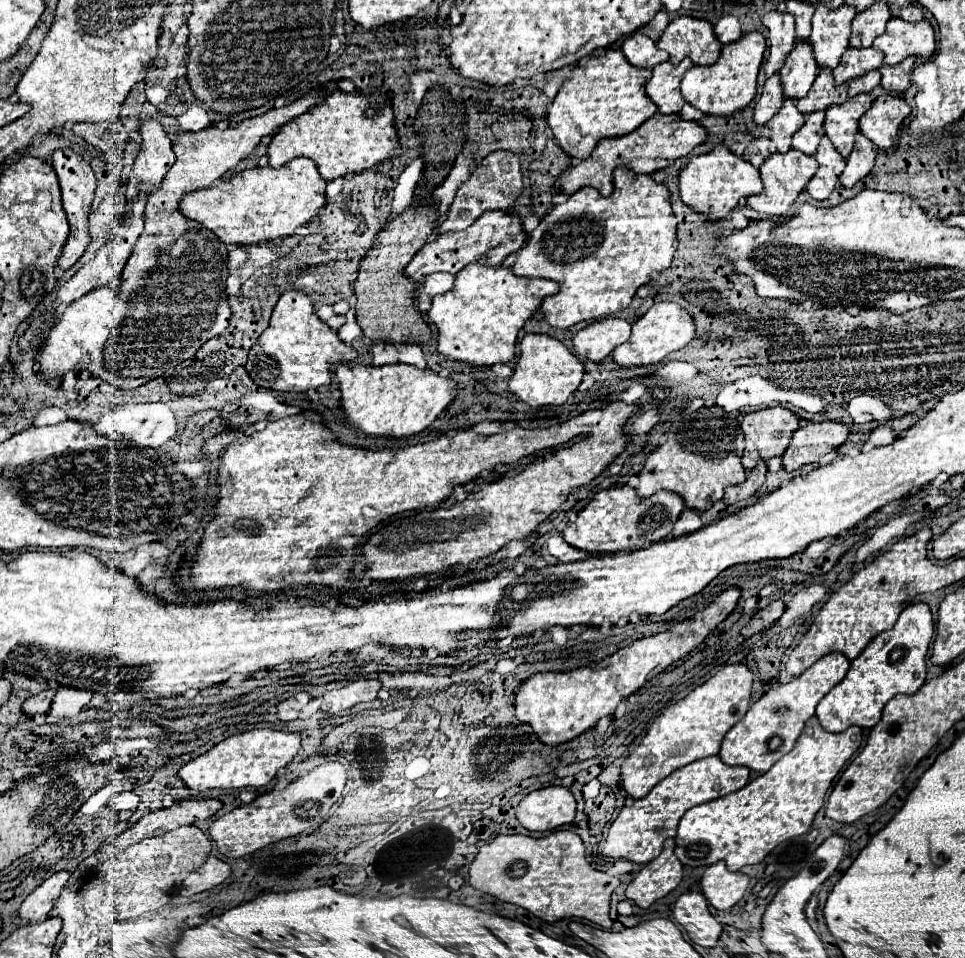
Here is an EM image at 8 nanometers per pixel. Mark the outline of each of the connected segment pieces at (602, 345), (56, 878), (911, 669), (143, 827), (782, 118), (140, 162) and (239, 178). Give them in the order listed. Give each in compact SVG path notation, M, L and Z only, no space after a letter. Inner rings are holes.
M607 317L587 325L573 339L573 347L581 357L591 361L603 361L613 349L631 337L631 325L625 319Z
M59 871L55 875L51 875L47 881L43 881L21 905L21 919L29 921L29 923L35 923L37 919L41 917L47 917L49 911L53 909L55 901L59 899L61 895L61 889L65 887L69 879L69 873L67 871Z
M915 603L903 609L893 629L877 635L863 653L851 661L845 679L829 691L817 705L817 719L823 729L841 733L851 725L873 727L881 719L881 711L889 699L899 693L915 693L925 683L925 655L933 637L931 609L925 603Z
M217 799L177 801L169 809L159 809L155 813L147 813L131 829L127 829L121 835L117 835L113 843L115 843L115 847L125 849L125 847L129 847L133 843L139 843L141 839L165 835L165 833L169 833L169 831L173 831L177 827L193 825L195 821L209 819L221 807L223 807L223 803L217 801Z
M785 99L781 111L767 123L769 139L777 145L779 153L787 153L791 149L791 137L795 131L799 131L805 123L805 115L797 111L797 105L793 99Z
M141 121L141 149L133 165L127 187L127 201L135 201L139 193L153 193L159 189L165 173L175 163L175 153L165 129L157 121Z
M299 157L281 169L255 167L235 173L231 179L219 181L209 189L193 191L183 197L181 213L213 231L223 243L257 245L293 235L295 229L309 223L325 203L325 179L321 179L311 159Z

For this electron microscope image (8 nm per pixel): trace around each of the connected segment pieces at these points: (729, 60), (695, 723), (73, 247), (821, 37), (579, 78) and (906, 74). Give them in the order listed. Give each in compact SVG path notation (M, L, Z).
M757 31L743 35L735 43L723 45L723 51L713 65L707 67L695 65L687 69L681 81L683 99L691 103L695 109L703 111L705 115L715 115L715 117L725 117L739 109L745 109L755 97L757 73L763 61L763 51L765 51L765 37Z
M729 665L717 671L709 681L693 689L685 699L667 707L649 727L643 741L621 765L621 785L633 797L645 797L661 779L675 769L685 767L697 759L719 755L725 733L743 719L749 709L753 673L747 665Z
M69 147L55 149L53 155L51 155L51 161L53 161L53 167L55 167L57 177L59 177L63 209L65 209L69 225L71 225L67 245L63 247L63 253L59 257L59 271L67 271L69 267L73 267L79 261L79 257L85 253L87 245L91 243L91 237L89 237L89 211L91 211L91 203L93 203L93 193L95 193L95 187L97 187L97 177L93 173L93 169L89 167L89 163L81 155L77 155L75 151L71 151Z
M819 3L815 7L811 47L819 67L835 69L841 63L841 55L849 47L849 29L855 13L857 11L847 5L829 9Z
M609 49L603 57L575 65L571 77L563 81L557 97L547 111L547 123L559 147L577 159L591 155L599 139L621 137L635 131L641 123L657 113L655 103L647 97L645 85L651 79L649 69L633 67L617 49Z
M907 57L905 61L897 65L881 65L879 71L883 75L881 87L887 91L893 91L895 95L903 95L911 87L911 71L915 69L917 57Z

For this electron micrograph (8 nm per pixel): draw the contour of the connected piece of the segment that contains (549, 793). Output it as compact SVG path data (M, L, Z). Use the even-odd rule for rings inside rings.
M545 787L531 791L517 807L519 823L529 831L553 831L569 825L575 817L577 803L565 787Z

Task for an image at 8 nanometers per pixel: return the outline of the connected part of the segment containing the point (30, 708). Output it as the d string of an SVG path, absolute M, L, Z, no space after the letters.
M47 689L47 691L41 691L39 695L33 695L29 697L25 703L23 703L23 713L33 717L33 715L45 715L51 707L51 699L55 695L55 689Z

